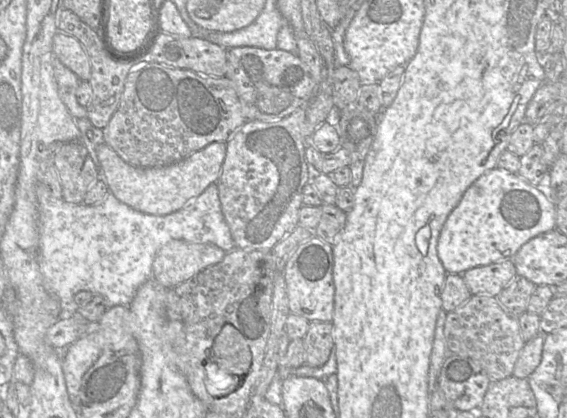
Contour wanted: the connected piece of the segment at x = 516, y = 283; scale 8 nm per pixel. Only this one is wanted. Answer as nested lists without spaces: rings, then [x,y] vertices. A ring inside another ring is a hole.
[[[516,275],[496,297],[509,315],[518,318],[527,311],[529,298],[535,287],[528,279]]]

